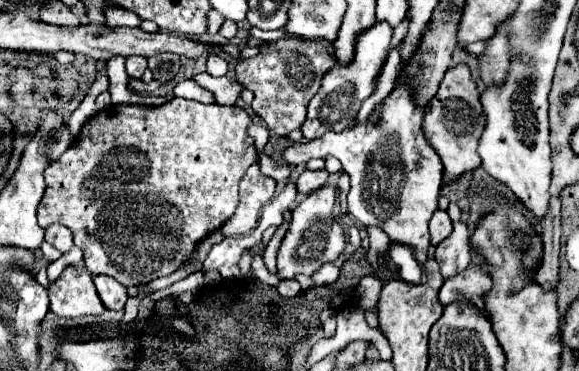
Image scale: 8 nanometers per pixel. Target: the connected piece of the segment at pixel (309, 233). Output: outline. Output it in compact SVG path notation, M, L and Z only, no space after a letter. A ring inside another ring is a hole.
M323 185L321 189L307 195L301 203L295 205L291 211L293 219L291 225L279 245L277 251L277 275L279 279L295 279L299 273L313 275L317 269L321 269L325 263L335 261L341 251L345 249L345 233L341 225L335 219L335 199L337 199L337 187L335 185Z

